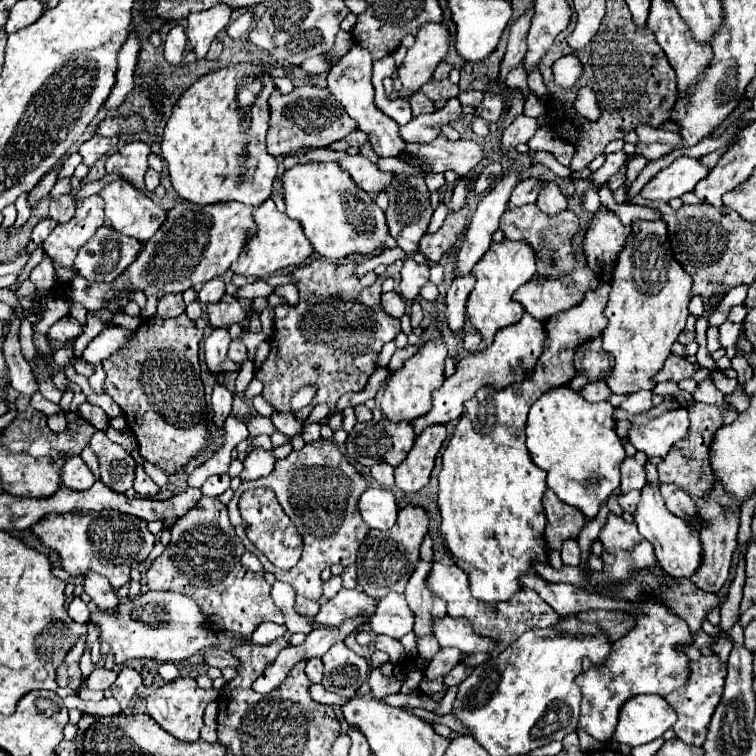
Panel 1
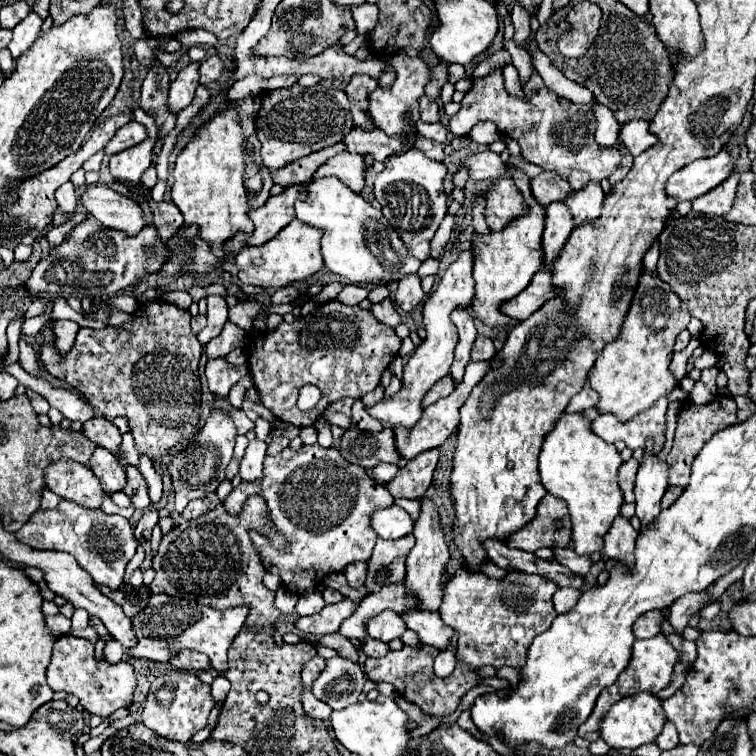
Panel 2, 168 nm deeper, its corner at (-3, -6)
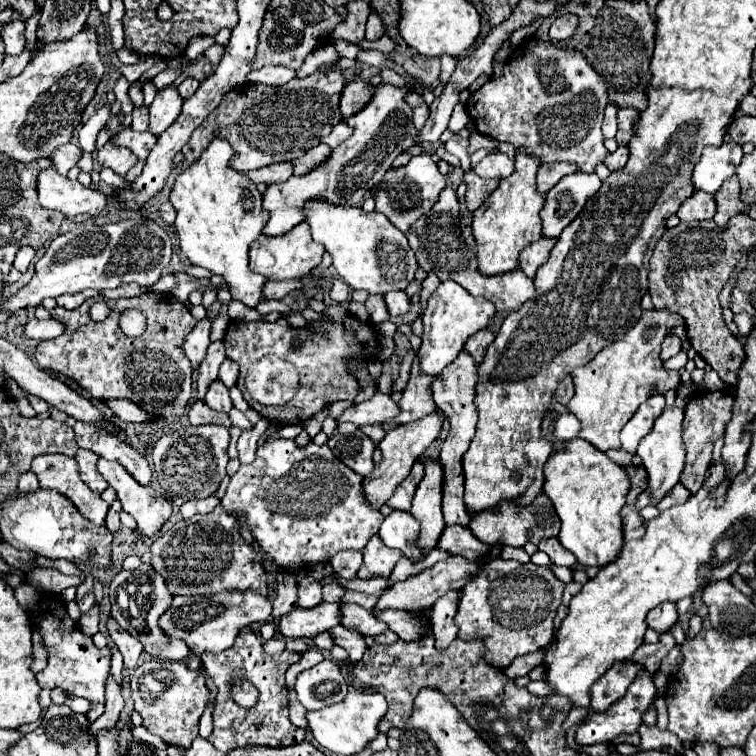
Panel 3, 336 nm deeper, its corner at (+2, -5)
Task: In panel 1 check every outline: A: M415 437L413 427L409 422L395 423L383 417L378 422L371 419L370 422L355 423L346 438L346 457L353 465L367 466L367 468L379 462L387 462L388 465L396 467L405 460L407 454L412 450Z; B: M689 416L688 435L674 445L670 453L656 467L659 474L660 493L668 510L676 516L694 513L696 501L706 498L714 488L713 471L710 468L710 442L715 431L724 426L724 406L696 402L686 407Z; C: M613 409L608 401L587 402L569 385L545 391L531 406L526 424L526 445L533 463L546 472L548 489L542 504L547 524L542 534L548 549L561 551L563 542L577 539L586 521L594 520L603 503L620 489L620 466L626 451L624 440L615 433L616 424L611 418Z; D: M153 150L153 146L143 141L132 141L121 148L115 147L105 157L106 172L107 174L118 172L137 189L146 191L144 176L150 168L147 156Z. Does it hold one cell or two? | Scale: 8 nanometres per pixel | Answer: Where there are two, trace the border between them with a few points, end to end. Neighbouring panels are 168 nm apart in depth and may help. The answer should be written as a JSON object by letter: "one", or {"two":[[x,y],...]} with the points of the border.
{"A":"one","B":{"two":[[660,483],[674,483],[696,500]]},"C":{"two":[[548,489],[562,501],[575,507],[586,520]]},"D":"one"}

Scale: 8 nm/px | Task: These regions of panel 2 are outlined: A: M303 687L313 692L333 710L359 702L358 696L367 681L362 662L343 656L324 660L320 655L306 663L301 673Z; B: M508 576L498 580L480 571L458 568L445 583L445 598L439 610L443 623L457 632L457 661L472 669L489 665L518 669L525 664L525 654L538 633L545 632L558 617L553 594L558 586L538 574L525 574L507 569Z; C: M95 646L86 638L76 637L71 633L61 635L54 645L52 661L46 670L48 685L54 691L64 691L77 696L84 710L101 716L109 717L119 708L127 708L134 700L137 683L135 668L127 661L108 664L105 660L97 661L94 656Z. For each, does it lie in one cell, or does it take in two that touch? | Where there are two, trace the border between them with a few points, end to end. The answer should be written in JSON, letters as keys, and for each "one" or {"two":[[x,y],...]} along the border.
{"A":{"two":[[325,660],[324,666],[312,683],[311,690]]},"B":"one","C":"one"}

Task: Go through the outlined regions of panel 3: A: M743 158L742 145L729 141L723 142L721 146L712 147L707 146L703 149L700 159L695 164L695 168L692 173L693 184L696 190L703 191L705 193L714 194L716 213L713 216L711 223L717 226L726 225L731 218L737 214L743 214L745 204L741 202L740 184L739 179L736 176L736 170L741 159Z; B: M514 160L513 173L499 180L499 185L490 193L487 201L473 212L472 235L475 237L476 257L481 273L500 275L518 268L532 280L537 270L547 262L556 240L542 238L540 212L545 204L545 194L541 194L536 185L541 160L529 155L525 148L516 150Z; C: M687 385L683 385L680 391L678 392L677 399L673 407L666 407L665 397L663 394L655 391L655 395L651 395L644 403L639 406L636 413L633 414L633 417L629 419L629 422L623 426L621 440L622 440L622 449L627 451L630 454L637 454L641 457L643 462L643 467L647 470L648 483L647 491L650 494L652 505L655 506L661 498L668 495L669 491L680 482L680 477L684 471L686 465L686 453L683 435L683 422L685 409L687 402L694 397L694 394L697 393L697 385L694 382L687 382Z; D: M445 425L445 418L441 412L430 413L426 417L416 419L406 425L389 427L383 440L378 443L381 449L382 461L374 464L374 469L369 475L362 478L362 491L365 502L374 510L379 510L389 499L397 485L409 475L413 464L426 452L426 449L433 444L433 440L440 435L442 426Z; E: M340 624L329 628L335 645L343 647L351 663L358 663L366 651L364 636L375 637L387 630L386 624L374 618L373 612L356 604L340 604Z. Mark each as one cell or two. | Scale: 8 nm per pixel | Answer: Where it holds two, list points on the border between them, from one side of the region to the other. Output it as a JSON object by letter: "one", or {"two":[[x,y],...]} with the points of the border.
{"A":{"two":[[735,175],[733,174],[729,177],[713,193]]},"B":{"two":[[541,238],[528,244],[518,254],[518,267]]},"C":{"two":[[665,406],[654,419],[651,431],[638,443],[635,449],[636,452]]},"D":"one","E":{"two":[[339,624],[352,629],[364,635]]}}

